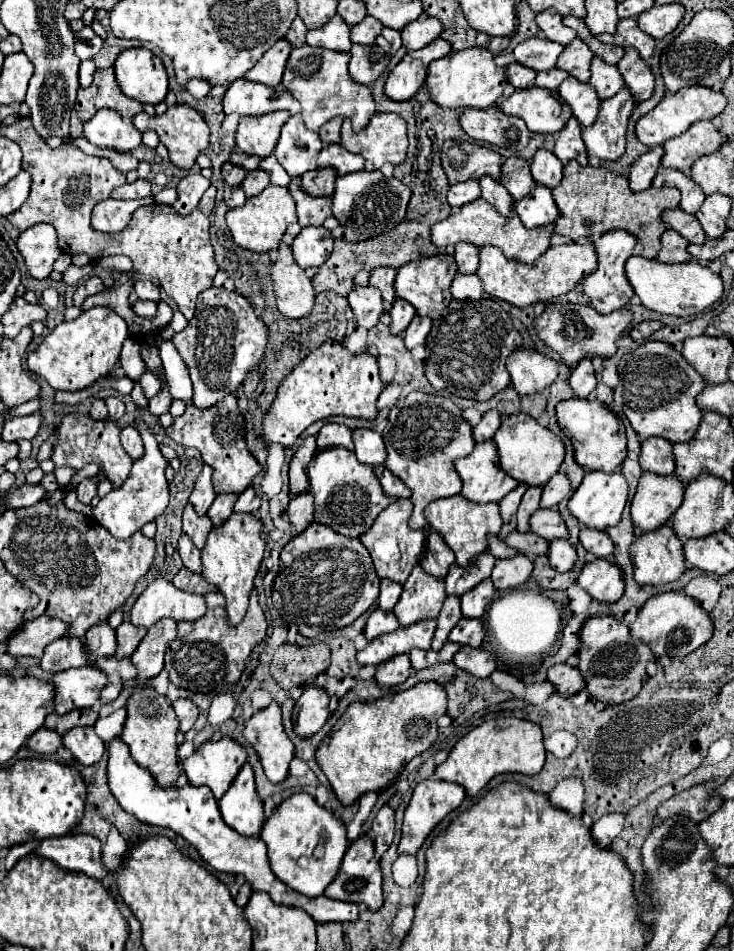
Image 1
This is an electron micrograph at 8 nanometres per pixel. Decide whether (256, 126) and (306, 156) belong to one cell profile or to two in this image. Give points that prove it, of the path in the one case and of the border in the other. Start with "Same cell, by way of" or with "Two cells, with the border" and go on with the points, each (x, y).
Two cells, with the border (273, 154), (275, 144), (278, 142), (279, 139), (279, 132), (281, 132), (284, 123), (288, 121), (291, 115)

